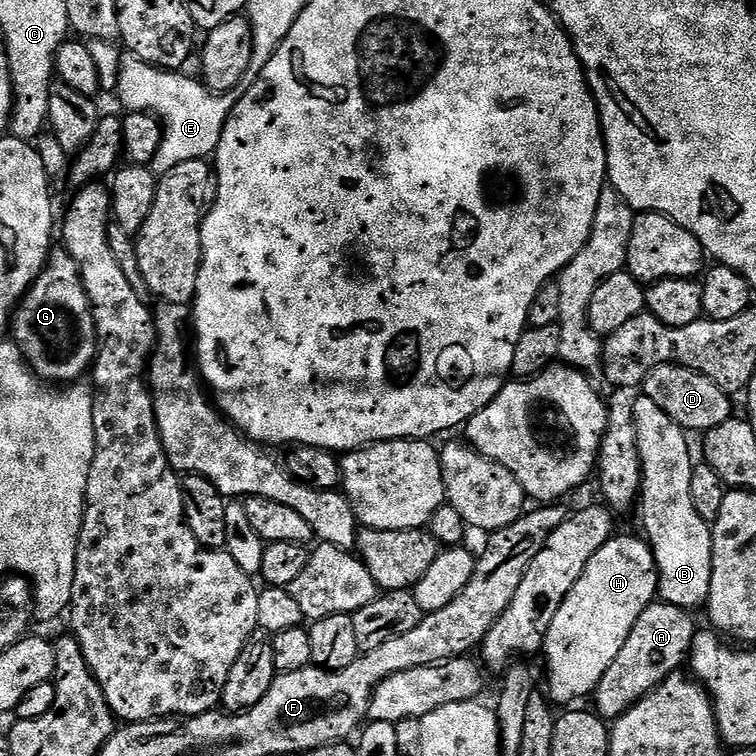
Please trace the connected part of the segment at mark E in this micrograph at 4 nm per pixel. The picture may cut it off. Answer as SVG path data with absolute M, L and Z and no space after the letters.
M125 51L120 57L120 76L116 80L114 89L115 95L120 95L120 100L125 104L128 112L150 112L160 119L164 125L164 137L162 146L158 146L158 154L154 154L151 162L151 169L157 174L163 174L174 170L178 162L194 162L211 157L216 151L218 142L222 138L222 130L228 121L228 115L234 110L234 106L239 102L241 93L239 91L227 94L217 94L211 90L204 92L184 92L188 88L188 80L185 73L180 70L165 70L155 68L153 64L147 64L144 60L139 60L133 52Z

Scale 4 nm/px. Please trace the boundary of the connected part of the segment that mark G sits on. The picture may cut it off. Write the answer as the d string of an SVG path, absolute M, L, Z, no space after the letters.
M53 250L48 255L40 276L16 306L10 336L30 361L32 371L45 381L76 382L89 375L98 347L94 314L78 262L69 252Z

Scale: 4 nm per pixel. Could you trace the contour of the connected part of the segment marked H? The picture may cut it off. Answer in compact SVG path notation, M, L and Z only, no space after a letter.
M619 536L607 540L602 550L598 550L598 554L590 558L582 578L578 578L574 590L566 594L566 602L562 602L558 614L554 614L554 622L550 622L550 630L544 633L542 656L548 659L546 692L553 705L572 706L575 705L572 704L575 700L580 700L583 696L591 697L595 693L602 674L606 674L610 662L618 658L618 650L626 646L626 638L630 638L634 622L638 622L642 610L646 610L657 599L659 574L656 570L655 554L648 540L640 536L640 540L636 536Z

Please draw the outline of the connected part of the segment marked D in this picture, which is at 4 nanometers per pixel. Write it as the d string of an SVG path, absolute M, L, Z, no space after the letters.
M656 362L649 368L652 369L644 376L643 395L649 396L688 434L703 434L714 426L722 426L722 422L733 419L733 397L706 374L675 362Z

